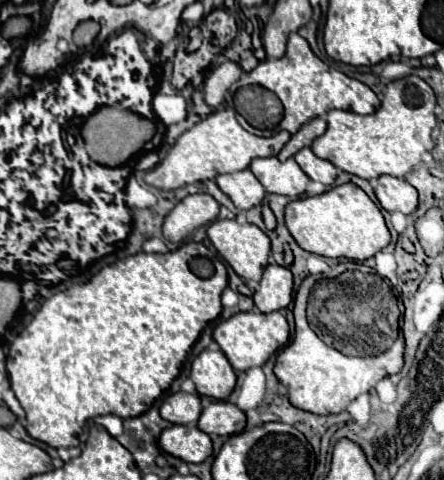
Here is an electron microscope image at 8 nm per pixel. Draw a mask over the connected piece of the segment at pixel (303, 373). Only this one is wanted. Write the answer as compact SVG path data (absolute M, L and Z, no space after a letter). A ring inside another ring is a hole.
M307 277L297 295L295 295L295 339L283 347L283 351L277 355L275 361L275 375L289 391L289 401L303 409L317 415L331 415L341 413L347 409L347 405L361 393L367 393L375 387L379 379L385 375L399 373L403 367L403 353L405 353L405 339L397 339L393 347L389 347L383 355L377 357L347 357L339 351L333 351L333 347L325 345L317 335L313 335L313 329L309 327L305 319L305 303L309 297L309 291L313 287L313 277Z

